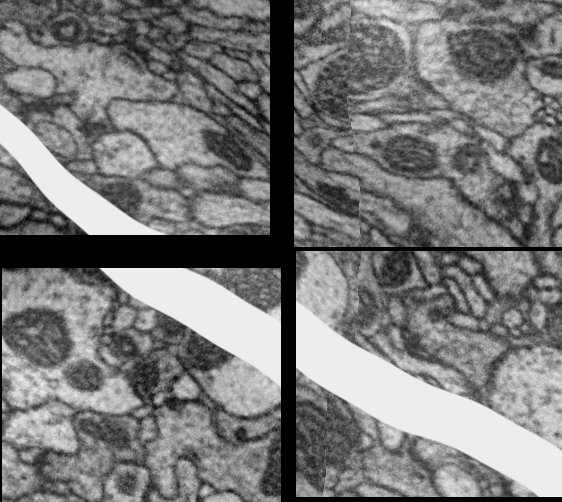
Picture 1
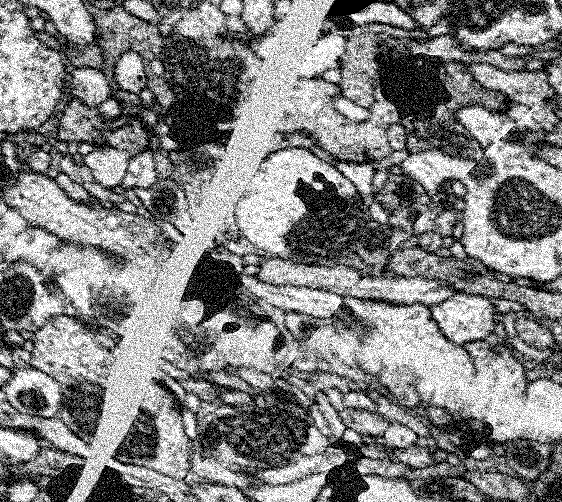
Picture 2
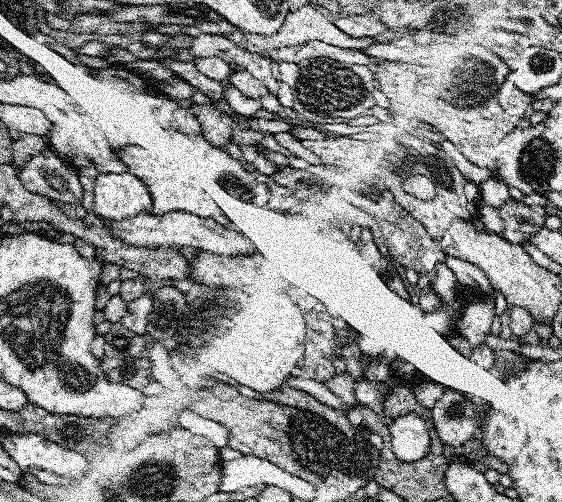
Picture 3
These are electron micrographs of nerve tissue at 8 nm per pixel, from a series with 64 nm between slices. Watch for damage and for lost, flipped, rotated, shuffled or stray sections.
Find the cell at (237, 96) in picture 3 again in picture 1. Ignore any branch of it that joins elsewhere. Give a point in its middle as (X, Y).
(251, 91)

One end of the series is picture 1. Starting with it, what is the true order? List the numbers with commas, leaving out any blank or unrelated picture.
1, 2, 3

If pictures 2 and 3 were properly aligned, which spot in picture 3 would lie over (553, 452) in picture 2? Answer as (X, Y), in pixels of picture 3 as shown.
(8, 64)

